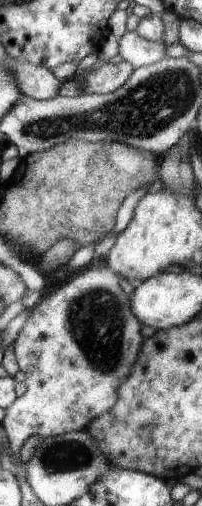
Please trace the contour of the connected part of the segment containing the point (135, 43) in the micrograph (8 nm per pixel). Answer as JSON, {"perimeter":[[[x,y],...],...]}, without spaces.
{"perimeter":[[[126,31],[118,43],[120,56],[135,69],[158,63],[166,57],[164,52],[167,45],[164,41],[149,41],[134,31]]]}

